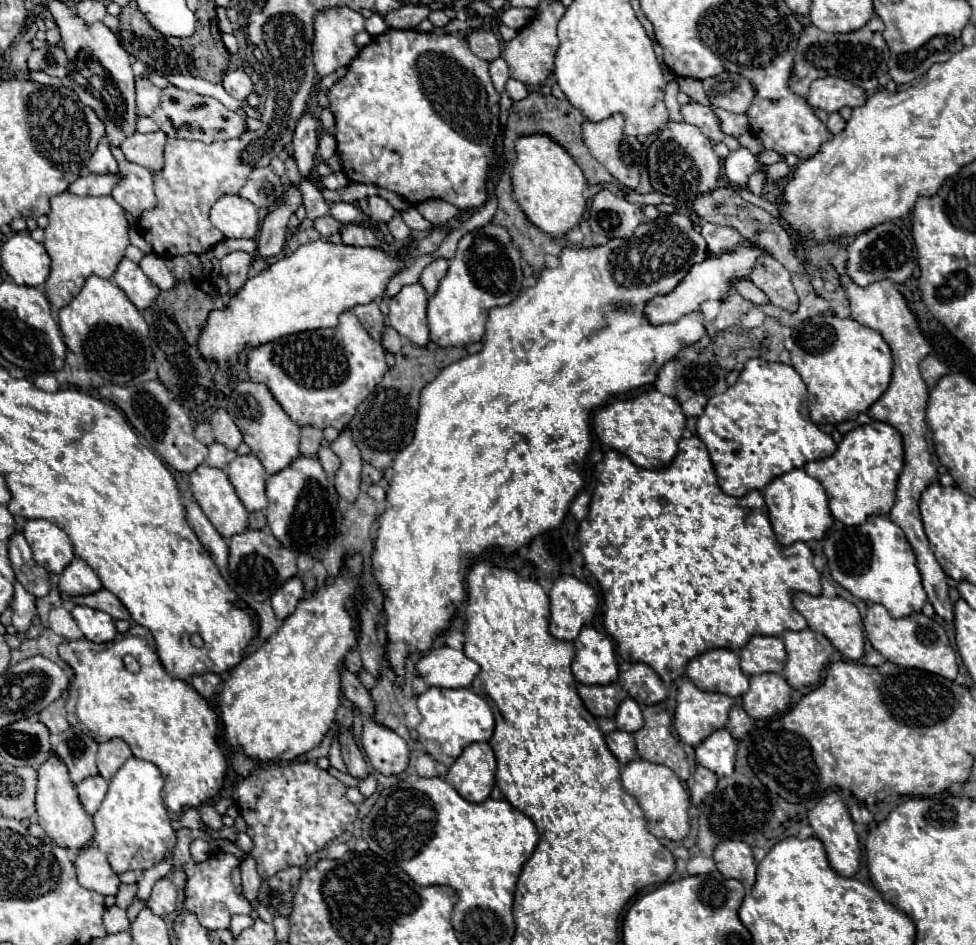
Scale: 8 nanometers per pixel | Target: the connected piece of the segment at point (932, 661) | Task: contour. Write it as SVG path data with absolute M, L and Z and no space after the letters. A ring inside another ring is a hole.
M873 604L867 610L867 616L863 620L867 638L871 646L883 654L885 660L905 666L905 668L917 668L931 674L939 674L947 680L955 680L957 676L957 656L949 644L949 638L941 624L937 624L933 618L919 614L911 614L905 618L891 618L889 612L881 604Z

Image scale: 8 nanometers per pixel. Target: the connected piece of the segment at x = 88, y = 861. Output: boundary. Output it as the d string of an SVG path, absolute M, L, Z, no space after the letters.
M91 844L79 850L75 858L75 870L77 870L77 880L81 882L81 886L95 890L103 896L117 894L119 878L111 870L107 856L97 846Z

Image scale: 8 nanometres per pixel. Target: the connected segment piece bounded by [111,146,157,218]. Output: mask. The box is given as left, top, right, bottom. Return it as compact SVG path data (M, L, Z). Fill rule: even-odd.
M113 146L111 150L113 150L113 156L119 162L117 176L121 178L121 182L113 188L111 196L131 216L139 218L143 210L149 210L149 208L153 208L157 204L155 194L153 194L151 172L147 168L139 166L139 164L129 162L117 146Z

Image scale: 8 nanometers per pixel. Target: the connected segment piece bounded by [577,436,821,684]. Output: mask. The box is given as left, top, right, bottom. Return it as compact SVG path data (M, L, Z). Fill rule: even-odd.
M683 438L679 442L679 450L677 456L673 458L673 462L667 468L659 468L659 470L647 470L647 468L637 468L625 454L619 452L607 452L605 458L595 466L595 480L597 486L593 490L593 498L589 504L589 514L587 518L579 524L579 544L581 544L581 554L583 554L583 562L585 568L597 578L599 588L603 594L611 596L613 590L613 598L607 600L615 600L615 588L617 588L617 600L605 604L605 616L603 616L603 624L607 634L615 640L619 654L625 662L645 662L647 666L653 666L653 670L657 670L657 674L665 680L665 684L679 680L685 674L685 666L691 658L713 650L713 648L727 648L727 650L741 650L749 638L753 634L765 634L765 636L781 636L785 630L805 630L807 622L805 618L793 608L791 598L795 592L807 592L813 596L821 594L821 582L819 582L819 572L813 566L813 554L809 550L809 546L805 542L795 542L791 546L781 546L775 540L771 522L769 522L769 514L767 514L767 506L765 500L761 496L761 492L753 490L743 498L733 498L727 496L719 484L717 484L717 474L713 470L709 452L705 448L705 444L697 438Z

